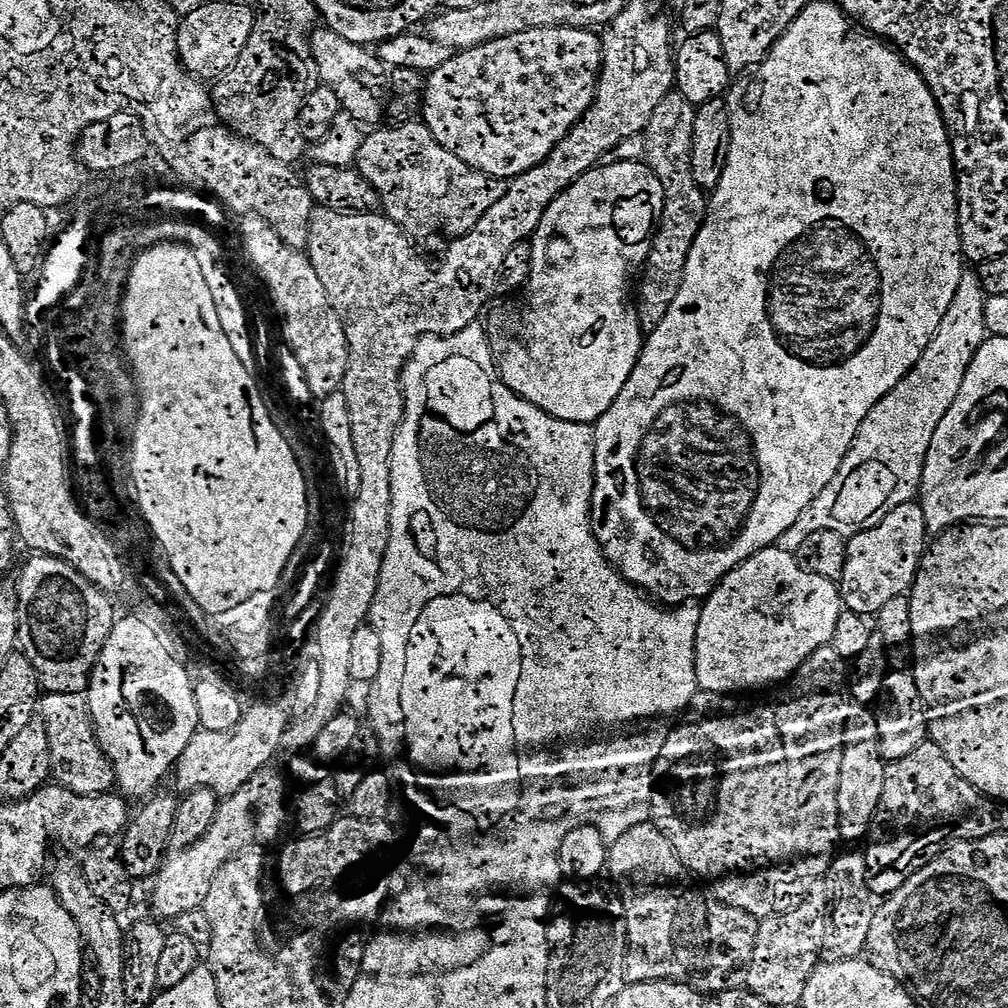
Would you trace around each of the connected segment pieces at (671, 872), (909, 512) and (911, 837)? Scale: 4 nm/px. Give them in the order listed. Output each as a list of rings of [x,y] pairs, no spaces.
[[[639,824],[611,841],[606,872],[620,884],[616,886],[624,904],[628,956],[623,975],[627,983],[673,980],[701,994],[730,992],[745,983],[759,932],[757,917],[721,904],[705,889],[704,893],[696,888],[692,873],[655,824]]]
[[[913,502],[898,506],[898,510],[890,510],[890,514],[886,514],[886,518],[882,518],[878,526],[862,530],[858,535],[851,537],[847,541],[846,566],[842,570],[842,578],[838,581],[843,607],[859,616],[872,618],[882,610],[882,606],[886,606],[886,602],[905,595],[916,581],[916,571],[920,569],[920,561],[924,559],[926,551],[924,539],[929,539],[929,536],[922,506],[919,502]]]
[[[925,742],[914,750],[914,754],[906,754],[906,758],[891,761],[884,769],[884,785],[880,810],[876,813],[874,827],[870,833],[871,839],[884,840],[877,848],[869,850],[863,857],[867,868],[868,886],[873,897],[887,898],[896,889],[903,886],[907,877],[919,870],[923,864],[928,863],[937,851],[957,841],[967,840],[973,835],[971,816],[975,814],[976,807],[982,803],[982,797],[954,766],[950,766],[950,758],[938,750],[938,746]]]

